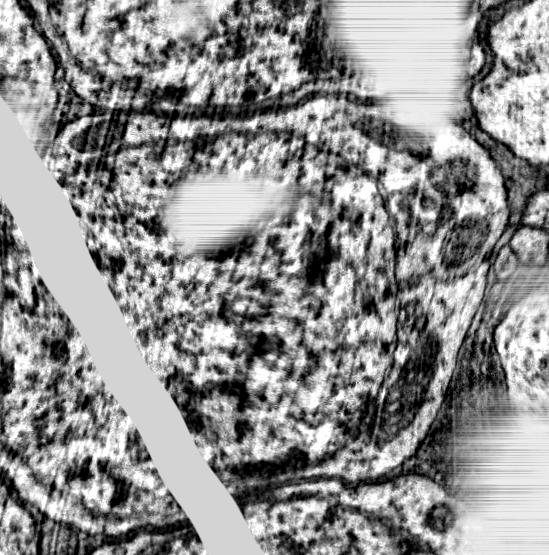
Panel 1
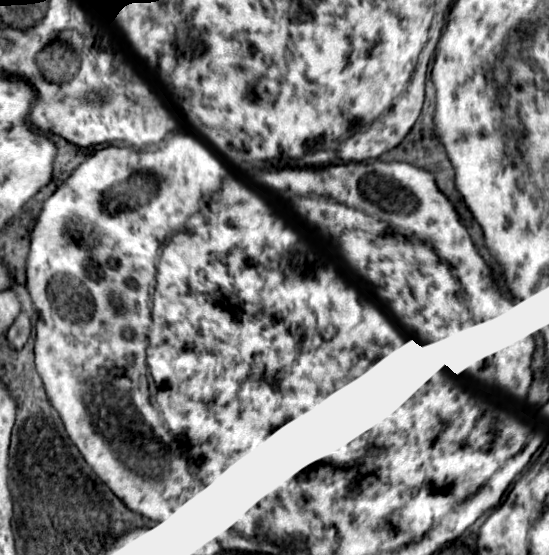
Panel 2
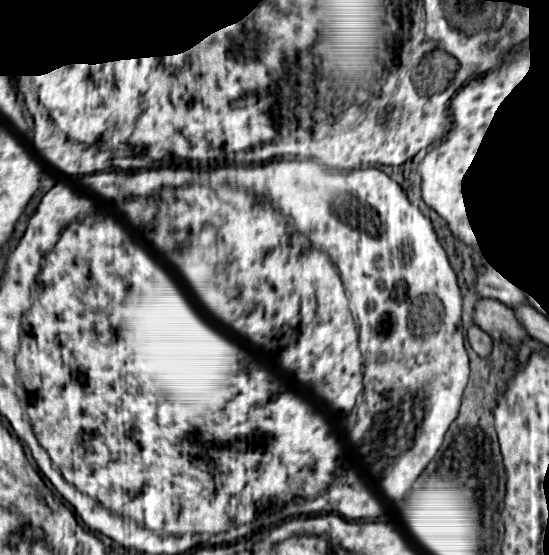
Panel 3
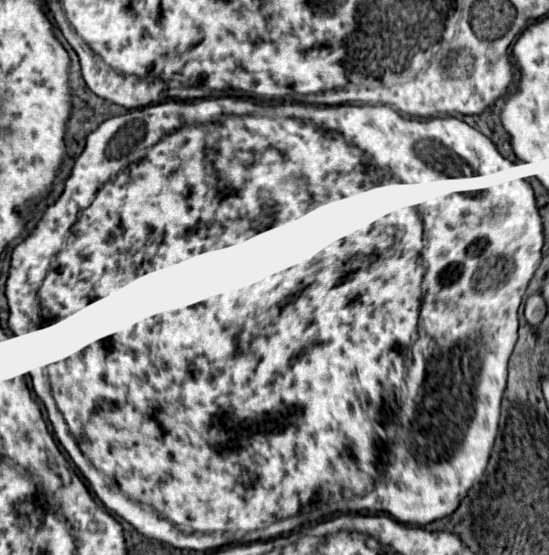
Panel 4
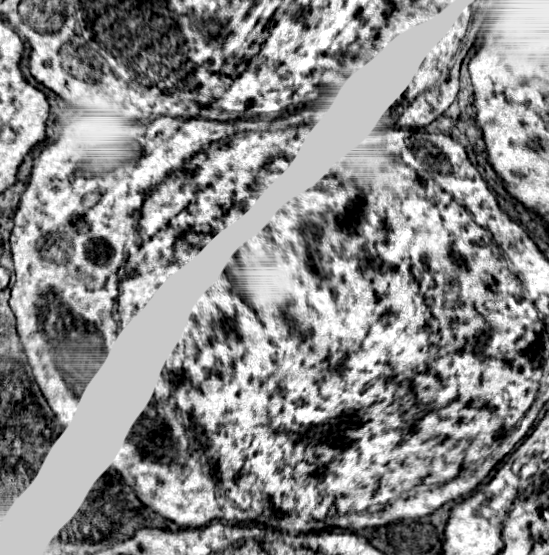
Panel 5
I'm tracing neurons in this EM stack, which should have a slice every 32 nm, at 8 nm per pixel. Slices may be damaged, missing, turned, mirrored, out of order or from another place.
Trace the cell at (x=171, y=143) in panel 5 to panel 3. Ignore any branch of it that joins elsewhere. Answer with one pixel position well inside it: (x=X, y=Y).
(x=166, y=443)

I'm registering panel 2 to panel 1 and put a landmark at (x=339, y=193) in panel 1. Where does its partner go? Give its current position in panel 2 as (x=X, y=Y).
(x=200, y=258)

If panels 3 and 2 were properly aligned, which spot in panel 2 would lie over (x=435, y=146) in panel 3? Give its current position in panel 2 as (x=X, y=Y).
(x=44, y=133)

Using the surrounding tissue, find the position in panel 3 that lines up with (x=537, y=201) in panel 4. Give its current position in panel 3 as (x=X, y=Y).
(x=437, y=235)

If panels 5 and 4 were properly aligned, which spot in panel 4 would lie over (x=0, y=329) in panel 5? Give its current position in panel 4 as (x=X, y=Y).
(x=525, y=374)

